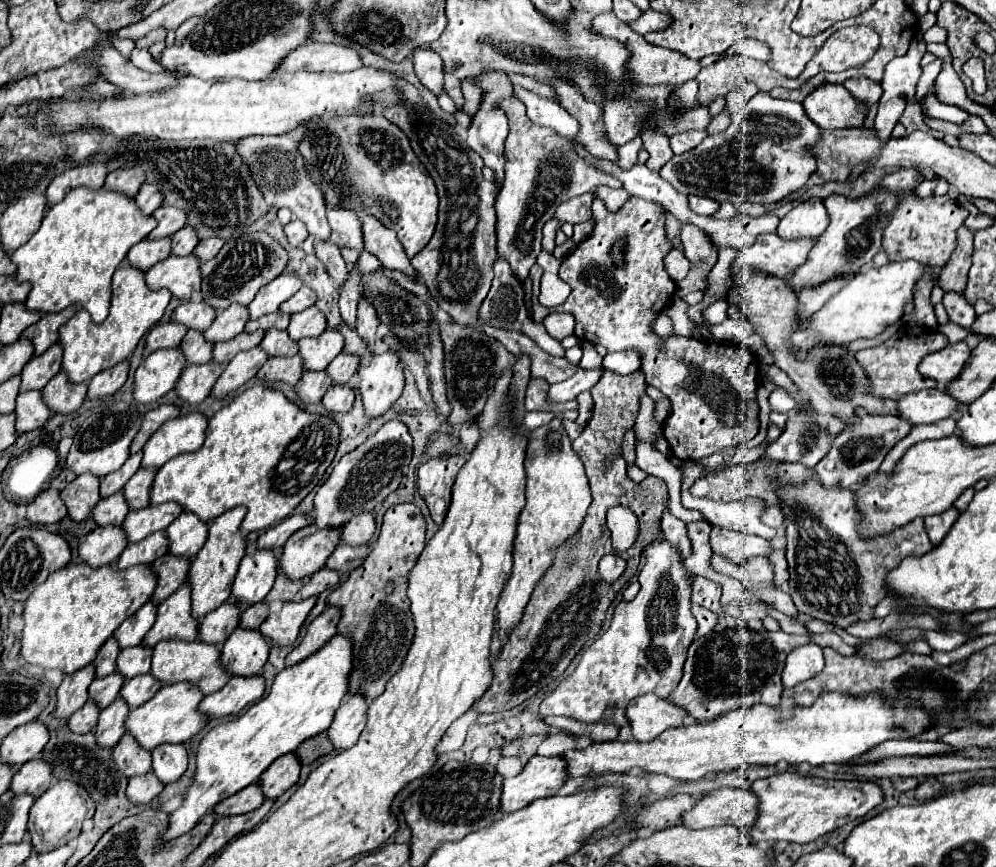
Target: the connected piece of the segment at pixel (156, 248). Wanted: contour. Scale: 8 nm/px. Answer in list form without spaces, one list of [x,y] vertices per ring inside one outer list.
[[[171,237],[165,239],[143,239],[139,241],[129,253],[127,253],[127,261],[143,271],[147,271],[149,267],[153,267],[157,261],[163,261],[167,255],[171,255]]]

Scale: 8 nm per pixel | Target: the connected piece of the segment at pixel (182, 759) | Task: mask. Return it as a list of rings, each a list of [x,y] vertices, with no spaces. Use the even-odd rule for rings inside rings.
[[[165,743],[153,749],[153,771],[167,785],[177,781],[187,769],[187,749],[183,743]]]

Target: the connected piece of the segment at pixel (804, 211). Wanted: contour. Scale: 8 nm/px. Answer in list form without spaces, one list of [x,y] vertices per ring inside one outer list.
[[[819,199],[797,203],[781,221],[777,227],[777,235],[781,239],[815,239],[819,237],[825,227],[829,225],[829,217],[825,211],[825,205]]]

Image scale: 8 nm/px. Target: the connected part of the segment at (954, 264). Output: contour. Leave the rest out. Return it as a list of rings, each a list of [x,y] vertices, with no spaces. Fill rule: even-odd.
[[[967,227],[957,231],[957,249],[953,251],[949,265],[943,269],[939,277],[939,287],[947,291],[955,291],[963,295],[967,283],[967,271],[971,267],[971,253],[973,253],[973,233]]]

